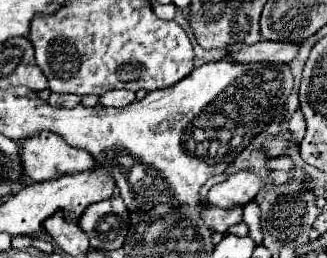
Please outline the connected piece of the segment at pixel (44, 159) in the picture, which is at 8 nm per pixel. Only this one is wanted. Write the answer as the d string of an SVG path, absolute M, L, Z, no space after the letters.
M42 132L20 144L24 174L36 182L56 180L66 174L92 172L94 158L80 148L68 146L58 134Z

